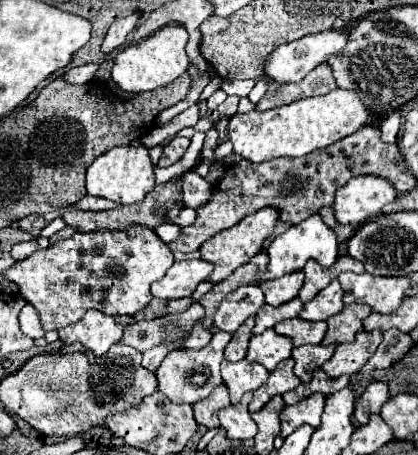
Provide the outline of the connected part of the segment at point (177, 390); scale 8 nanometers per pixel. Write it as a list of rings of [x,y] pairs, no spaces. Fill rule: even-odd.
[[[216,331],[214,337],[212,337],[212,341],[210,341],[204,349],[178,349],[178,351],[172,351],[170,355],[166,355],[164,361],[160,363],[158,371],[156,371],[156,377],[158,377],[158,383],[160,383],[158,389],[160,389],[172,403],[190,403],[190,405],[194,405],[196,401],[208,397],[210,391],[222,383],[222,379],[220,379],[220,363],[222,363],[222,359],[224,359],[222,351],[224,351],[224,347],[228,345],[230,339],[232,339],[230,333]],[[196,367],[206,367],[206,369],[212,373],[210,379],[208,379],[204,385],[200,385],[200,387],[190,381],[190,377],[192,377],[192,373],[194,373]]]

